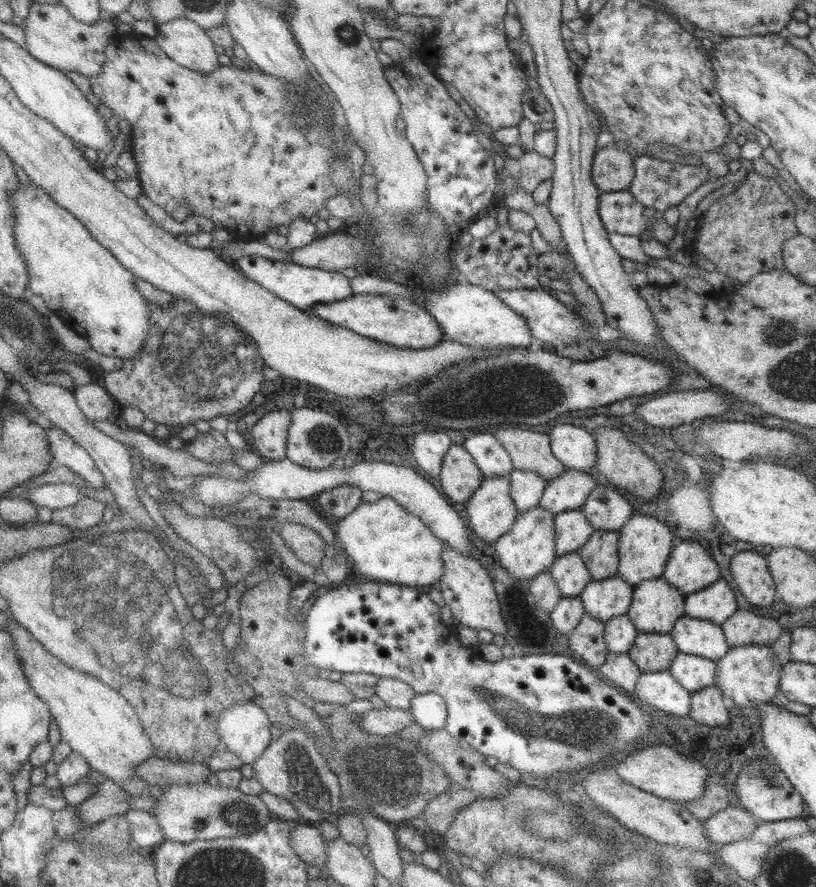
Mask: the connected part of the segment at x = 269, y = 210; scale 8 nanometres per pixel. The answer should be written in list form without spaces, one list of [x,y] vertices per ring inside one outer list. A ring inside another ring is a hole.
[[[118,32],[117,35],[112,36],[110,38],[110,42],[106,44],[106,63],[104,64],[102,73],[97,75],[92,75],[88,77],[89,82],[91,84],[91,90],[94,94],[102,100],[103,104],[111,108],[112,114],[118,116],[120,119],[126,119],[130,126],[132,126],[132,134],[131,137],[131,146],[132,146],[132,155],[134,155],[134,159],[136,159],[136,163],[138,163],[138,178],[141,184],[141,188],[143,189],[143,194],[147,196],[149,200],[152,200],[158,207],[163,208],[172,218],[176,220],[183,221],[188,218],[188,216],[198,215],[201,217],[206,217],[212,219],[212,221],[221,222],[225,229],[229,232],[231,238],[234,240],[244,240],[244,242],[248,242],[250,240],[254,240],[254,238],[258,238],[263,234],[266,234],[268,231],[271,231],[272,228],[280,226],[281,224],[290,224],[292,221],[300,218],[300,219],[309,219],[314,216],[318,210],[325,207],[325,200],[330,199],[332,197],[336,197],[338,195],[338,188],[332,184],[332,178],[330,178],[330,171],[332,171],[332,163],[336,161],[336,159],[340,159],[340,157],[348,158],[348,148],[346,148],[346,134],[337,128],[334,125],[334,110],[330,105],[330,98],[328,94],[325,92],[325,87],[321,83],[321,85],[316,86],[316,90],[308,90],[308,88],[302,88],[302,86],[292,86],[292,84],[288,84],[288,82],[284,82],[284,80],[280,80],[280,78],[276,78],[276,76],[272,76],[272,74],[266,74],[263,71],[258,72],[258,70],[252,69],[252,64],[250,64],[249,70],[241,70],[236,66],[223,66],[221,65],[215,72],[212,73],[202,73],[197,72],[185,67],[182,67],[180,64],[177,64],[174,60],[171,60],[160,48],[160,45],[152,38],[145,37],[142,34],[133,33],[131,36],[128,34],[122,35]]]

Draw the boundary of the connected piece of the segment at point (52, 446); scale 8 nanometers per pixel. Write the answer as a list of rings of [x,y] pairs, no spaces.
[[[53,426],[45,431],[52,460],[71,469],[76,475],[89,483],[90,488],[106,488],[103,475],[96,467],[94,459],[79,446],[62,428]]]

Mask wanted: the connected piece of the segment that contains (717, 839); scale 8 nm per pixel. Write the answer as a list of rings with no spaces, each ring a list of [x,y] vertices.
[[[732,805],[714,813],[703,822],[704,836],[718,845],[748,839],[758,827],[758,822],[748,810]]]

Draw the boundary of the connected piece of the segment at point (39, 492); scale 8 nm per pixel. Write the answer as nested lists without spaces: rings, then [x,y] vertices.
[[[46,484],[39,488],[30,490],[30,493],[22,494],[22,498],[28,499],[34,506],[61,509],[67,506],[72,506],[76,502],[80,502],[82,492],[78,487],[72,484]]]

